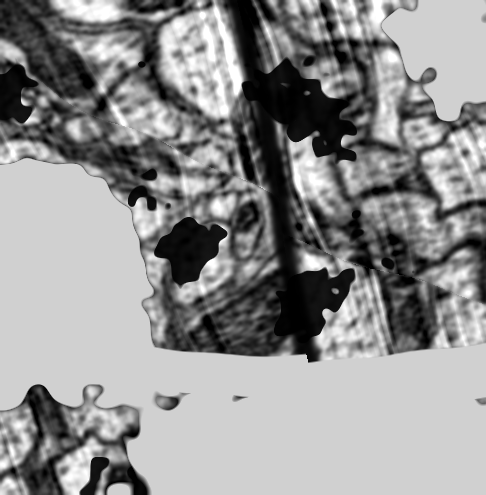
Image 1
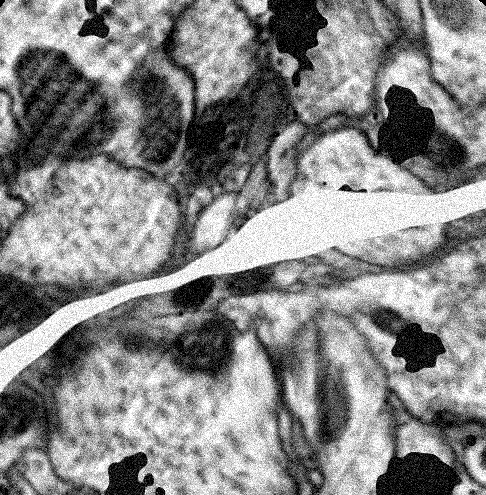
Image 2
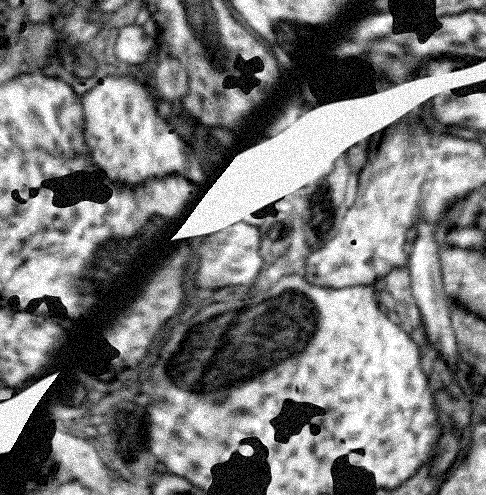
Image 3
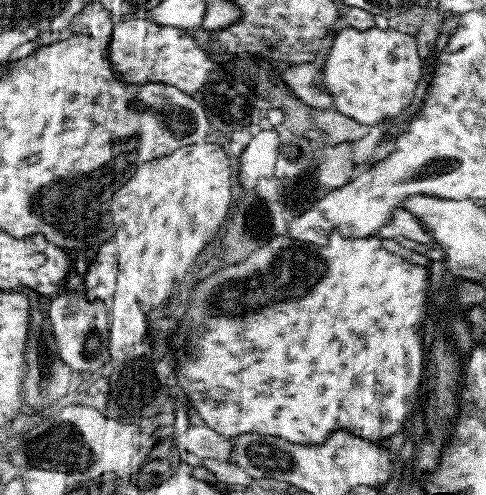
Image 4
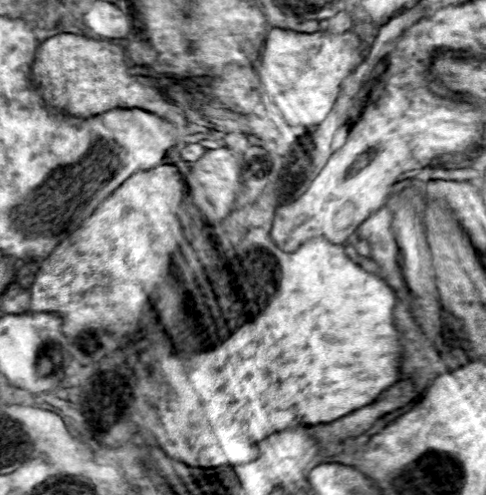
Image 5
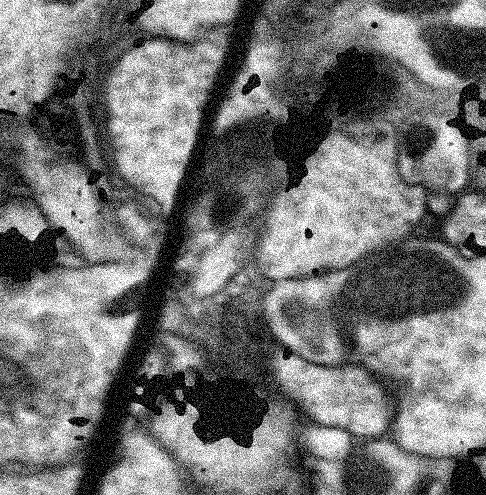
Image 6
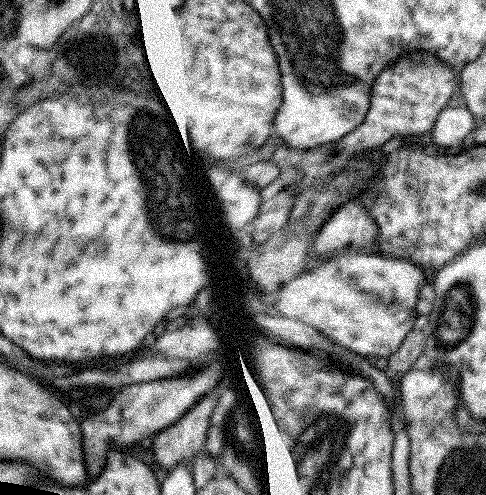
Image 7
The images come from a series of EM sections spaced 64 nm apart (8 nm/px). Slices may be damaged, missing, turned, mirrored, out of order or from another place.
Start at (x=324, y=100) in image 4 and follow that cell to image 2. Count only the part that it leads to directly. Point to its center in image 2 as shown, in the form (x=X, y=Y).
(x=281, y=167)

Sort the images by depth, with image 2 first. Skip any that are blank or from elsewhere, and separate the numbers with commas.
2, 4, 6, 7, 5, 3, 1

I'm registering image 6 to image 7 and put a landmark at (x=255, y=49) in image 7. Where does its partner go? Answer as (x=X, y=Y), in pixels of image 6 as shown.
(x=364, y=242)

